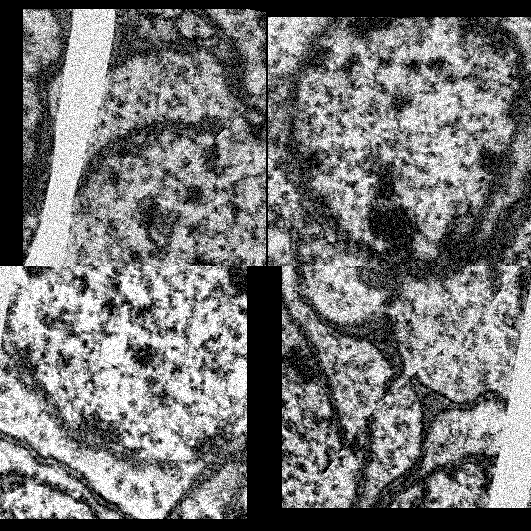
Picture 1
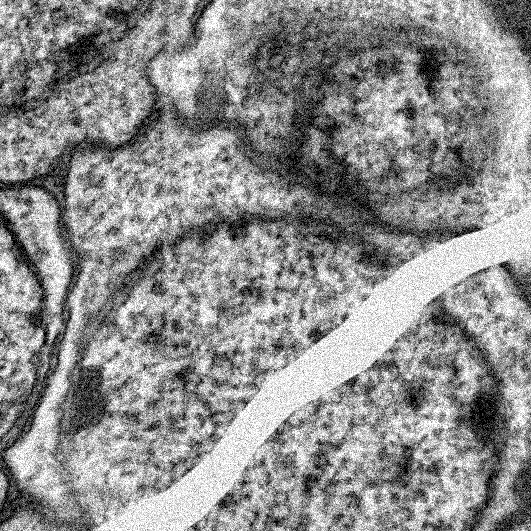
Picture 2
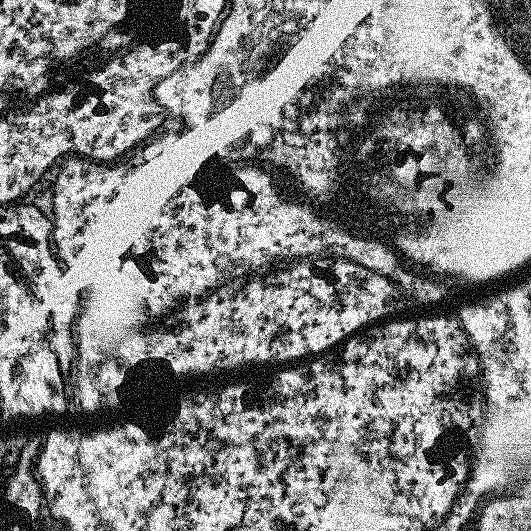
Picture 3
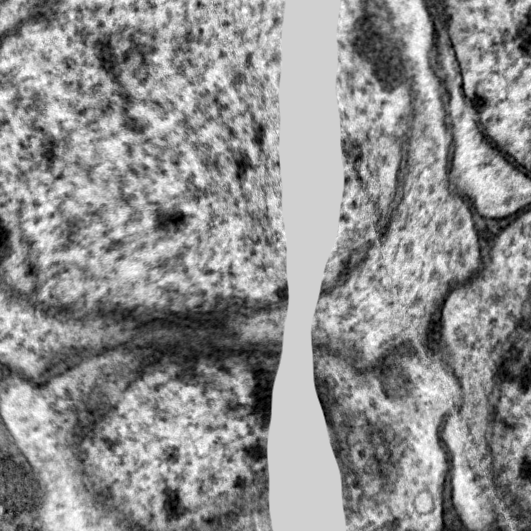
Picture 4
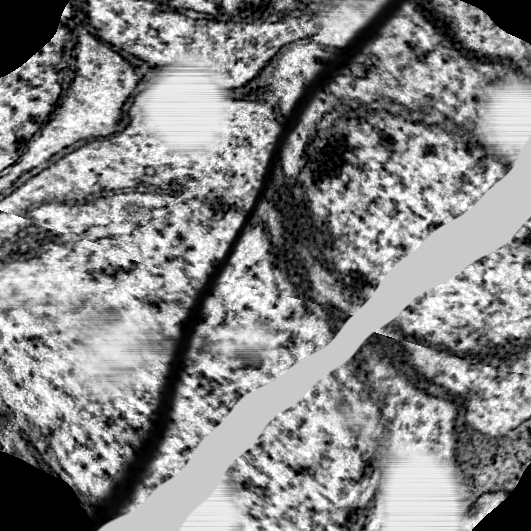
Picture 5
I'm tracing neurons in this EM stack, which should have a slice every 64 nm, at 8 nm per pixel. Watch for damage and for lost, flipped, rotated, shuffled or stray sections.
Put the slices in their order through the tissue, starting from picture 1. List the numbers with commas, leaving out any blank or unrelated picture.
1, 5, 4, 2, 3

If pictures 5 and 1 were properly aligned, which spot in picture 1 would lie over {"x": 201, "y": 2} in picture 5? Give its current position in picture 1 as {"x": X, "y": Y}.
{"x": 318, "y": 417}

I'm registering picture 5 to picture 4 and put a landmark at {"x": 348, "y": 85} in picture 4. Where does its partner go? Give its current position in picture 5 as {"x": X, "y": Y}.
{"x": 73, "y": 259}

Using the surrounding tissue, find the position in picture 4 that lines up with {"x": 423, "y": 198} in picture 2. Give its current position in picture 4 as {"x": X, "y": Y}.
{"x": 107, "y": 390}

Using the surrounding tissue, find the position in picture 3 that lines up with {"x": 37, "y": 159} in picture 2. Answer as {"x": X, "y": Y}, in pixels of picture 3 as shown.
{"x": 25, "y": 175}

